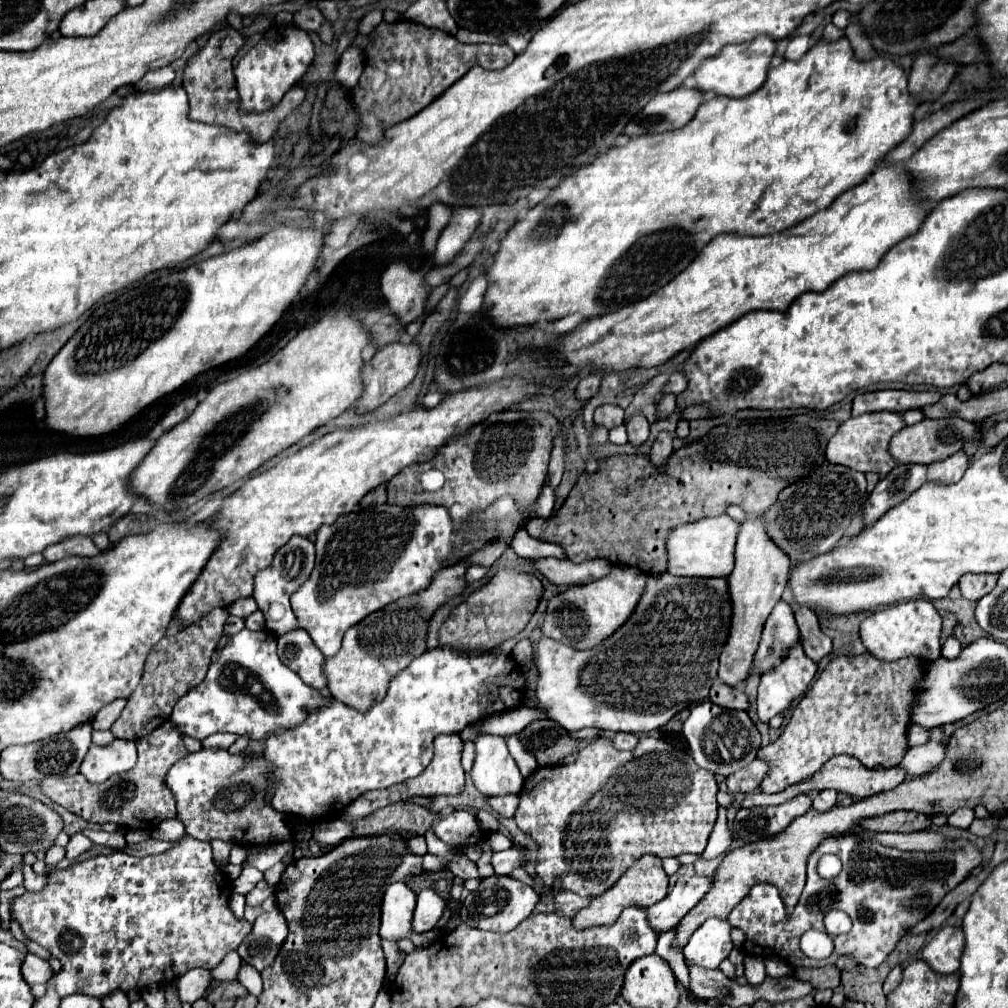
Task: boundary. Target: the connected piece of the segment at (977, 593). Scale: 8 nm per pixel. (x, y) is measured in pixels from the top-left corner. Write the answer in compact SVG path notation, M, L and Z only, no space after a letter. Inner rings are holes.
M967 573L959 579L959 589L961 589L961 595L969 601L979 601L981 597L985 597L987 593L993 591L995 583L997 583L997 577L999 575L973 575L973 573Z

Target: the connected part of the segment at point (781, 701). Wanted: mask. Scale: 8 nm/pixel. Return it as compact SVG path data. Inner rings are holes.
M801 641L785 653L785 661L773 669L773 673L765 673L761 677L759 695L757 695L757 715L759 721L767 723L775 715L783 713L791 703L803 695L813 681L817 665L805 657L801 649Z

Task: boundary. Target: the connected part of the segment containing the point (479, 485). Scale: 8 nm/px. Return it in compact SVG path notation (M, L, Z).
M503 411L493 413L485 421L473 425L467 433L449 439L439 447L431 461L405 467L387 483L391 505L441 505L457 523L457 529L469 521L473 513L487 509L503 495L511 495L519 509L529 509L539 497L547 479L549 453L553 437L559 433L559 421L551 413L535 411Z

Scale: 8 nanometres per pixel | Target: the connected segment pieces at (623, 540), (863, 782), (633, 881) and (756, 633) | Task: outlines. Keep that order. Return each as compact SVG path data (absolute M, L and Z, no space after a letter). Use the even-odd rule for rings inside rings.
M795 415L787 421L759 421L759 423L737 423L715 427L701 441L695 441L675 451L663 471L659 471L649 457L643 455L619 455L599 461L599 471L593 475L583 473L563 507L547 519L531 519L527 533L541 541L557 543L565 549L567 559L581 563L585 559L603 557L611 563L631 565L649 575L667 571L667 549L665 541L673 527L691 523L711 515L723 515L729 505L739 505L745 513L763 513L775 501L777 493L793 481L805 477L813 469L825 463L825 445L837 433L839 421L813 419L809 415Z
M839 755L839 757L829 759L829 761L821 767L821 771L819 771L811 781L801 781L801 783L797 783L797 785L793 785L793 787L789 787L789 789L785 789L785 791L781 791L781 793L773 793L773 795L767 795L767 793L761 793L761 791L749 793L749 795L745 797L745 801L743 801L743 807L779 805L779 803L789 801L791 797L795 797L795 795L799 795L799 793L811 793L813 789L817 789L817 791L835 789L835 791L847 793L847 795L851 795L851 797L855 797L855 799L865 799L865 797L871 797L871 795L889 791L889 789L897 787L899 783L903 783L905 779L907 779L907 773L905 773L905 769L901 769L901 767L891 767L891 769L865 769L857 759L847 757L847 755Z
M643 855L639 861L633 863L633 867L629 871L623 873L623 877L613 885L613 889L595 897L589 907L581 909L575 915L573 927L587 929L587 927L595 927L595 925L613 925L619 919L621 911L627 907L649 907L649 905L661 901L667 895L667 887L669 887L669 875L663 871L661 859L657 859L657 855Z
M749 515L741 525L735 549L735 569L729 575L729 597L731 597L731 629L727 643L719 655L719 679L727 685L737 685L745 681L751 673L751 663L761 639L761 629L769 617L775 603L781 599L783 589L787 587L791 561L789 557L767 537L765 523L761 515Z

